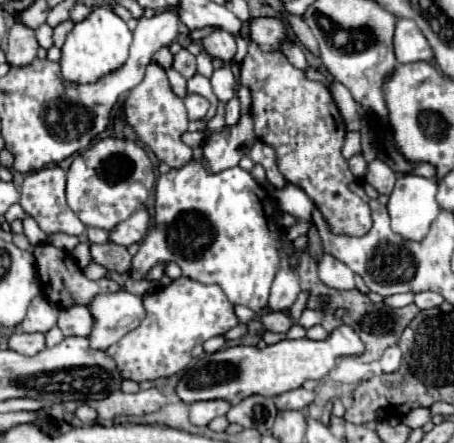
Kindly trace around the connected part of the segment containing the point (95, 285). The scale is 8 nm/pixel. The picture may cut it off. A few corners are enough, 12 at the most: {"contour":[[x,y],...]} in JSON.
{"contour":[[70,256],[62,280],[76,304],[98,294],[122,290],[110,278],[86,278]]}

